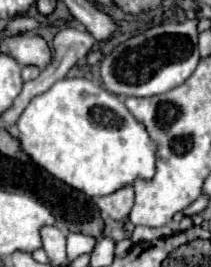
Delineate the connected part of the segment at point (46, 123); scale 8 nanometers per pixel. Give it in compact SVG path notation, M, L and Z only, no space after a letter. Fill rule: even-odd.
M62 78L62 80L58 80L50 90L46 90L44 94L38 94L36 98L32 98L32 102L26 106L26 110L24 110L22 116L18 118L18 130L20 130L18 140L20 140L22 150L24 150L40 168L44 168L46 172L50 172L54 178L66 182L68 186L72 186L72 188L76 188L76 190L82 190L82 192L88 194L88 196L106 196L106 194L112 194L112 192L116 192L118 188L132 184L136 178L146 178L146 180L152 178L152 176L154 176L154 170L156 170L156 144L150 140L146 128L144 128L140 122L136 122L136 118L128 112L128 108L124 106L124 98L120 98L120 96L110 96L108 90L104 90L100 84L96 84L96 82L88 80L88 78ZM114 158L116 158L116 160L118 160L118 158L122 160L122 164L120 164L122 168L118 168L118 164L106 164L106 160L114 160Z

